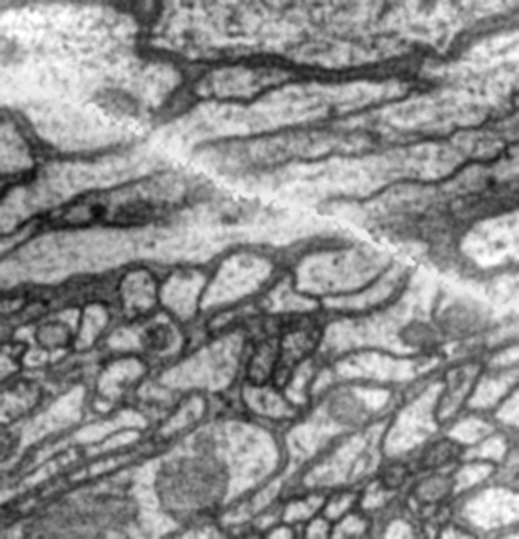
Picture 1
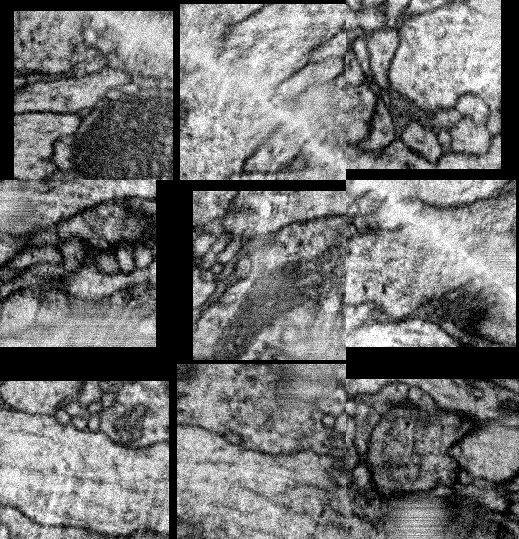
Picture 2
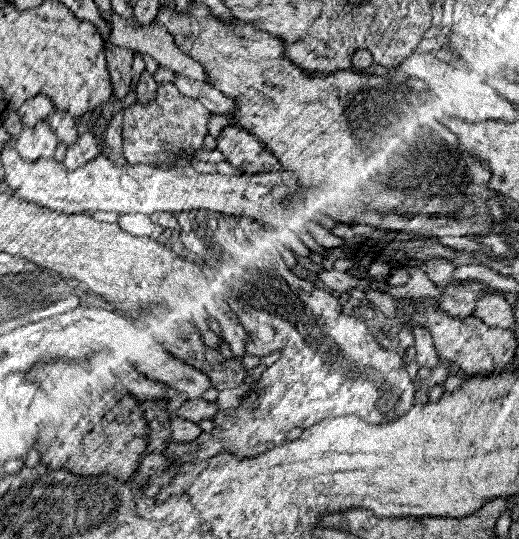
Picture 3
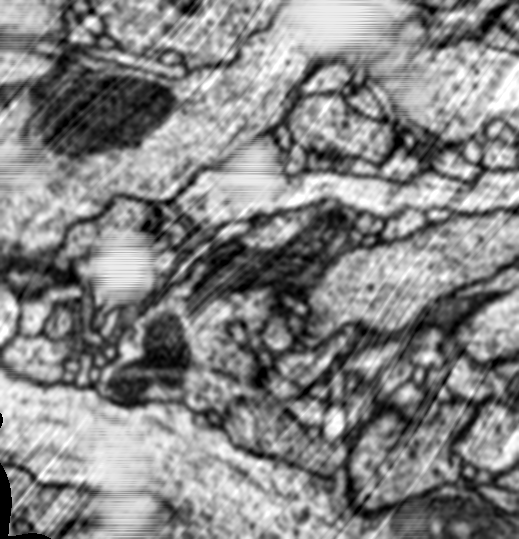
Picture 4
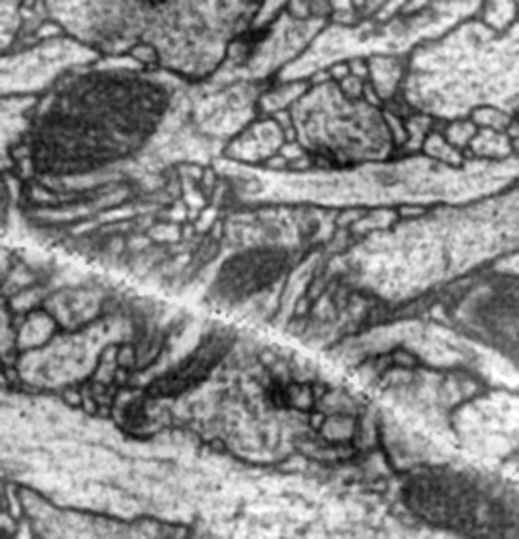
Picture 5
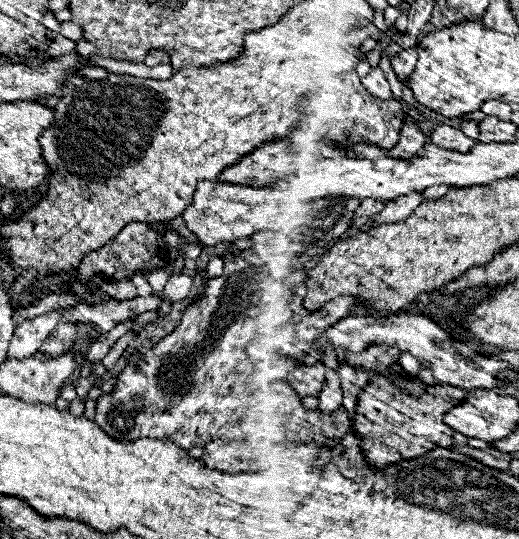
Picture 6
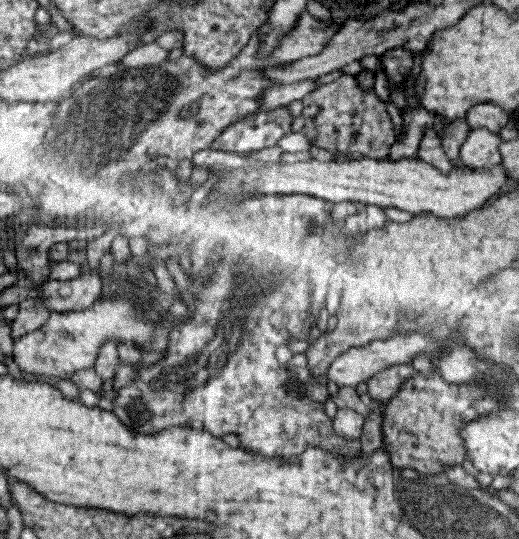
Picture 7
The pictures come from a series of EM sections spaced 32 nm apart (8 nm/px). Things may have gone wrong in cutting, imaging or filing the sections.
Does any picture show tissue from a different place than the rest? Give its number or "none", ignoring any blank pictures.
1

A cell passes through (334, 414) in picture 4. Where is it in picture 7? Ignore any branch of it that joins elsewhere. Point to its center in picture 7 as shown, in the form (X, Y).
(348, 423)

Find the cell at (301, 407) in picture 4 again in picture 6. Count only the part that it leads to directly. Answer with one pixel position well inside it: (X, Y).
(308, 379)

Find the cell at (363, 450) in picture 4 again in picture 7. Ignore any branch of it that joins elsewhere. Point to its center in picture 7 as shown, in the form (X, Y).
(423, 430)

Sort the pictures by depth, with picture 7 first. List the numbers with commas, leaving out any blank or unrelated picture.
7, 5, 3, 2, 6, 4

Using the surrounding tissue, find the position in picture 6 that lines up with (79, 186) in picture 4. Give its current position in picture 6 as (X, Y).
(97, 211)

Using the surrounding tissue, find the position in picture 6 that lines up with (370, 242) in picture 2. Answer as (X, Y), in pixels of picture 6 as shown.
(372, 238)

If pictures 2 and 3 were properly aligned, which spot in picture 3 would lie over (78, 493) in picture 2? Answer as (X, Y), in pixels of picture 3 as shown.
(429, 480)

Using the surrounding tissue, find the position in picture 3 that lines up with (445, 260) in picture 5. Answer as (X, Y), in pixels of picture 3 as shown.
(72, 260)

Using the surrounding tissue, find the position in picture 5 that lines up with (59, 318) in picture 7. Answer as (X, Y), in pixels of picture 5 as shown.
(63, 330)

